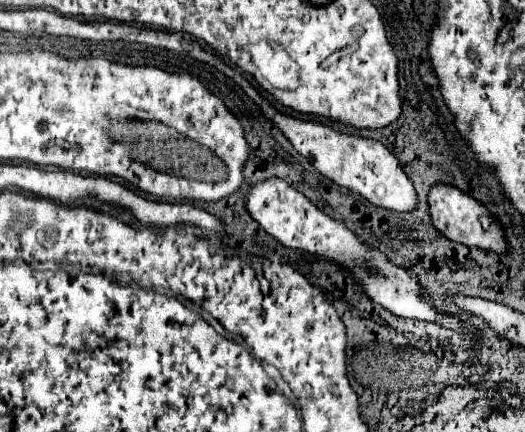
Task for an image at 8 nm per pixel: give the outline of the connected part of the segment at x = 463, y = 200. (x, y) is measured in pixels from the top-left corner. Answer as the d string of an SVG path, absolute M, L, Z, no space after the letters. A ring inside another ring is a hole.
M433 184L427 196L429 202L429 216L433 226L447 236L453 242L461 242L465 246L479 246L485 250L493 250L497 254L505 254L507 252L507 244L503 242L503 236L493 236L493 232L485 232L481 226L481 216L489 214L483 204L479 204L475 198L467 196L465 192L461 192L459 188L451 186L451 184Z

